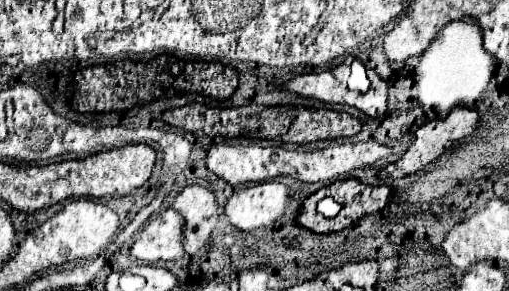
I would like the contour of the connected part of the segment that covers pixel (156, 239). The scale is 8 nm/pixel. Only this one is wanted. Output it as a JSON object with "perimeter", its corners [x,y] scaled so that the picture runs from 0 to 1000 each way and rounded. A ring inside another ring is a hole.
{"perimeter":[[[344,718],[305,739],[257,842],[265,890],[285,904],[348,897],[363,883],[363,753]]]}

